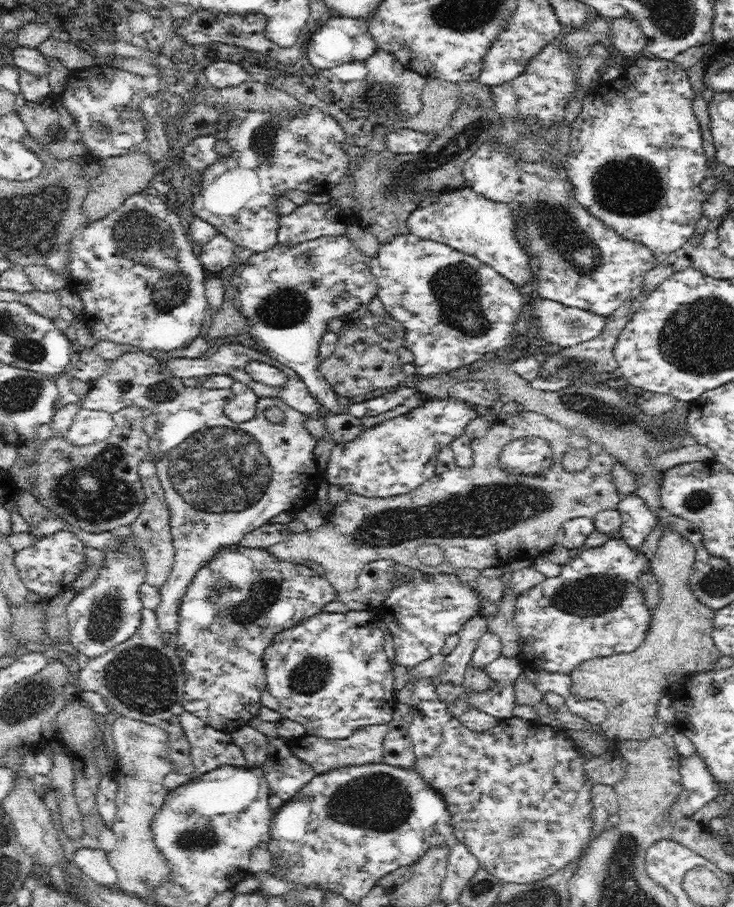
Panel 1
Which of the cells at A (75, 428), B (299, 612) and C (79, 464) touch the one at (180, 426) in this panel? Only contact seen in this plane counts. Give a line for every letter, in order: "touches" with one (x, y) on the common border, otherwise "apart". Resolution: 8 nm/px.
A: touches (96, 409)
B: touches (193, 579)
C: touches (129, 405)

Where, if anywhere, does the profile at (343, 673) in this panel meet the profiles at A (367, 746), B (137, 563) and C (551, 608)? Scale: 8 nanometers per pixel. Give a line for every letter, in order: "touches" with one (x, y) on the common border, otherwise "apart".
A: touches (347, 735)
B: apart
C: apart

